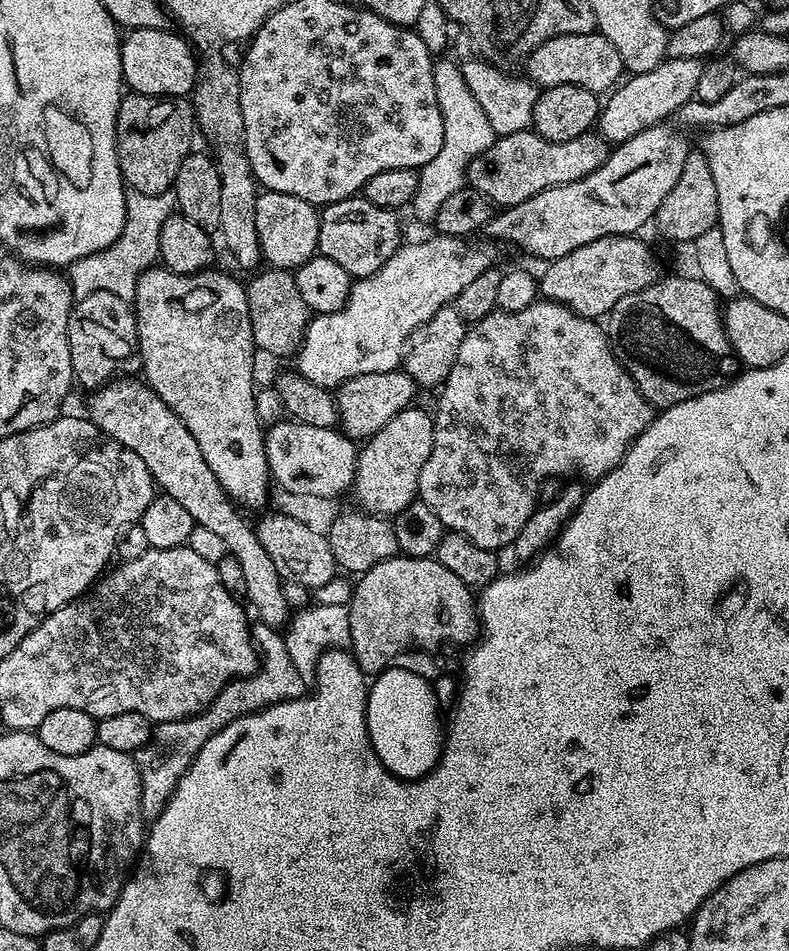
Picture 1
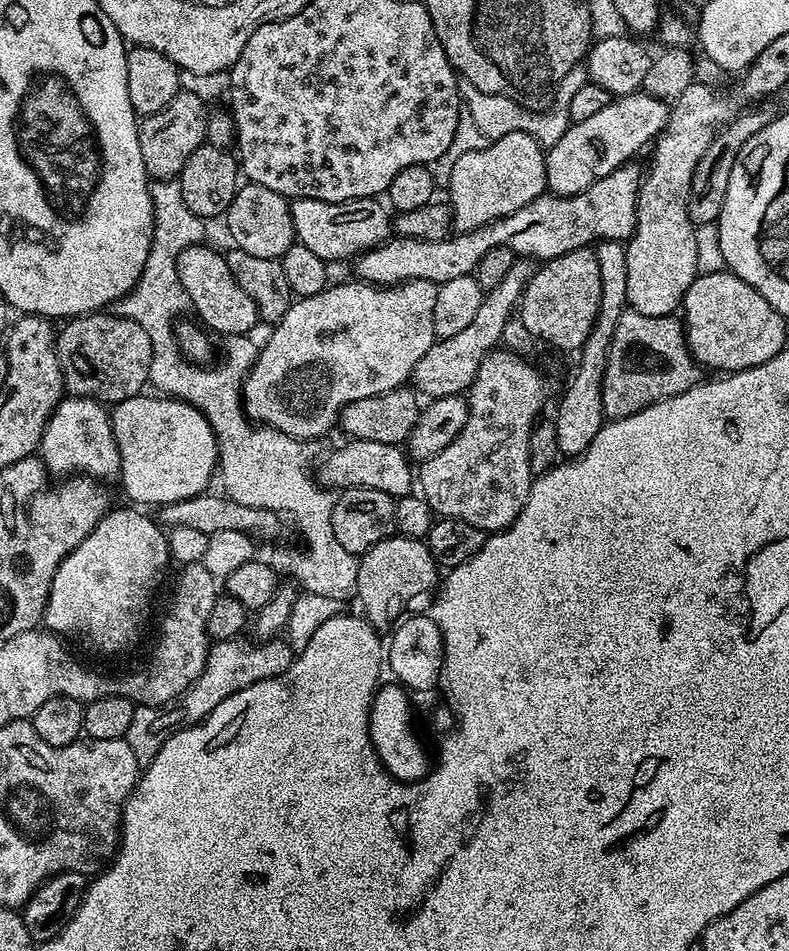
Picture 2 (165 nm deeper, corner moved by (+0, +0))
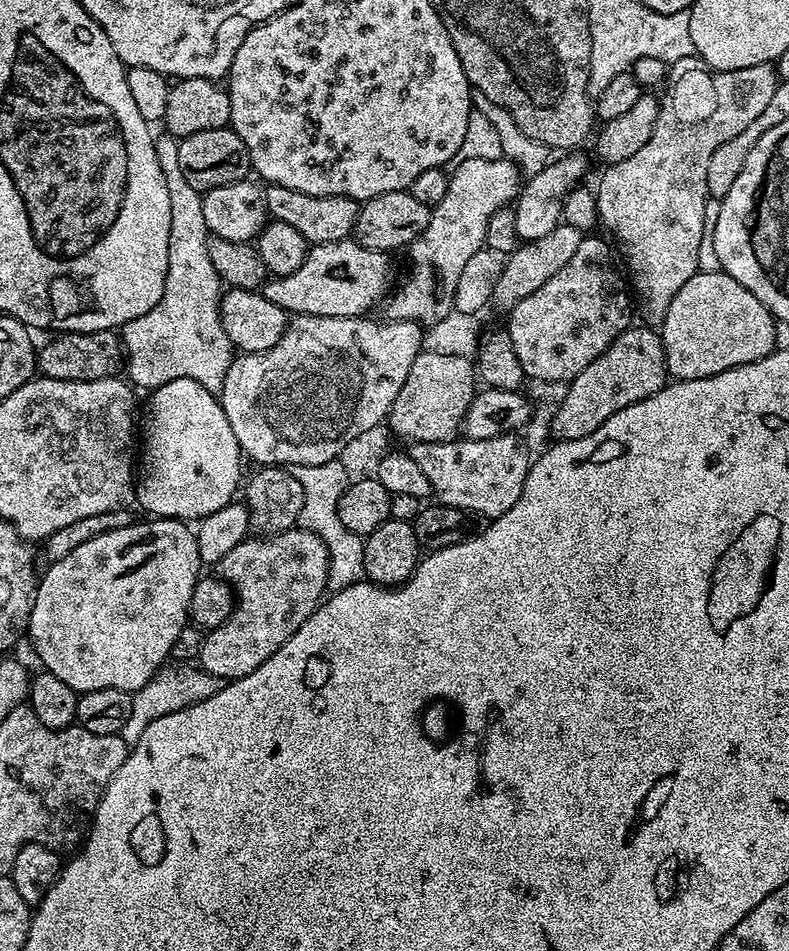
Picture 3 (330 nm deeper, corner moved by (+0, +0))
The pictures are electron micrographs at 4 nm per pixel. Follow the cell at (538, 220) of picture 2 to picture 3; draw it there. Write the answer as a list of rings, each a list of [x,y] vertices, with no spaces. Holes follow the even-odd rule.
[[[352,238],[313,244],[306,262],[294,274],[269,279],[262,291],[274,306],[282,306],[285,312],[296,316],[362,316],[371,313],[371,308],[389,295],[393,287],[392,259],[389,253],[363,248]]]

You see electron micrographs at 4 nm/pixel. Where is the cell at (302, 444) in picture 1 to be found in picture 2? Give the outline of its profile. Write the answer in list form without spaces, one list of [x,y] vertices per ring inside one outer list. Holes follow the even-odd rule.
[[[350,440],[345,449],[332,450],[329,455],[328,461],[317,467],[316,477],[323,487],[330,490],[372,488],[399,498],[409,495],[413,489],[414,472],[410,470],[407,453],[399,445]]]

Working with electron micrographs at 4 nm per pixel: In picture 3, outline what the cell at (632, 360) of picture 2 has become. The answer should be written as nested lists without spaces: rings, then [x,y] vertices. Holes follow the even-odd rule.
[[[630,326],[622,334],[618,334],[618,338],[614,338],[614,342],[602,354],[598,354],[598,358],[594,358],[594,362],[590,362],[590,366],[586,366],[586,370],[582,370],[582,374],[578,374],[573,380],[567,381],[564,397],[560,400],[560,405],[556,408],[556,413],[552,416],[552,440],[559,442],[561,440],[577,440],[578,438],[586,438],[590,434],[594,434],[594,430],[598,430],[598,426],[602,426],[602,422],[606,422],[610,418],[614,418],[614,414],[618,414],[622,410],[626,410],[626,406],[630,406],[634,402],[642,402],[646,398],[650,398],[654,394],[658,394],[658,390],[662,390],[665,384],[669,383],[668,367],[664,361],[664,343],[660,341],[659,331],[653,330],[648,326]]]

